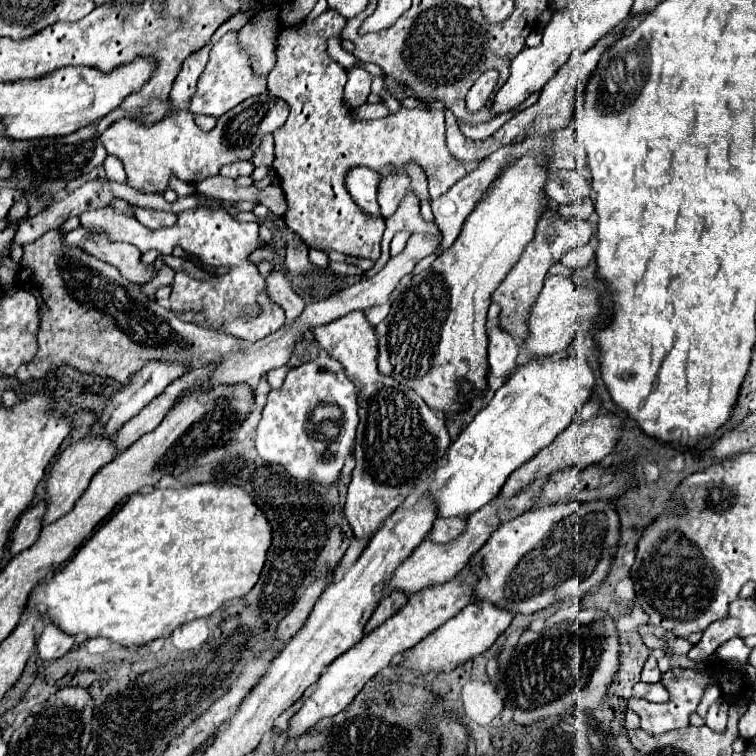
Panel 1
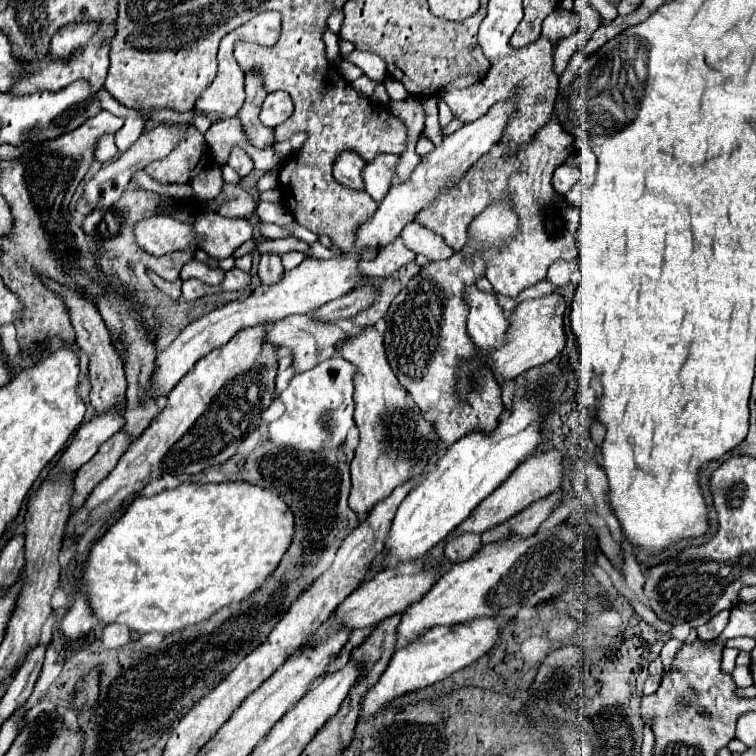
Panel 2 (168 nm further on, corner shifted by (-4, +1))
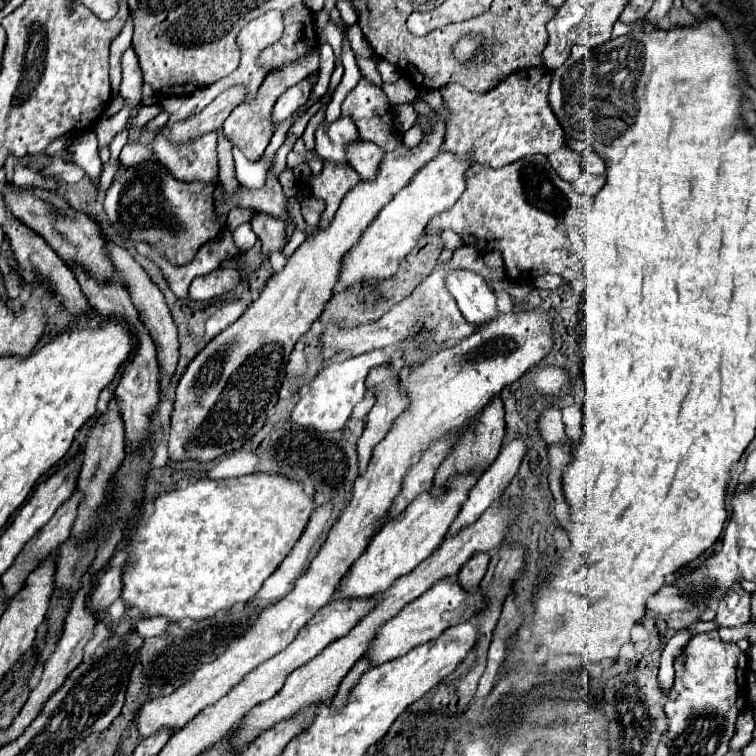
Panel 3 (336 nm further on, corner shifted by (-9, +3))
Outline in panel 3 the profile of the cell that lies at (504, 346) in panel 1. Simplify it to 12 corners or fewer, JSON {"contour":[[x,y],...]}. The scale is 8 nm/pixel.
{"contour":[[468,269],[444,281],[466,321],[496,317],[496,297],[484,277]]}

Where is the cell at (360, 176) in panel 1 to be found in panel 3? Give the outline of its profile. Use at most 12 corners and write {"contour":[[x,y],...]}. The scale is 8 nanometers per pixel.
{"contour":[[350,117],[316,127],[316,153],[346,161],[346,147],[358,139]]}

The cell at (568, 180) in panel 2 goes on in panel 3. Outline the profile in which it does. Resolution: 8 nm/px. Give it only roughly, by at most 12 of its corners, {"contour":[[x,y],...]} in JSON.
{"contour":[[550,69],[488,93],[456,83],[444,149],[492,169],[542,154],[576,181]]}

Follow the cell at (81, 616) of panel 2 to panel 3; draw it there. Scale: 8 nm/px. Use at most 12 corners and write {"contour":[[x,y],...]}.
{"contour":[[108,567],[90,595],[90,607],[102,613],[122,593],[122,567]]}

